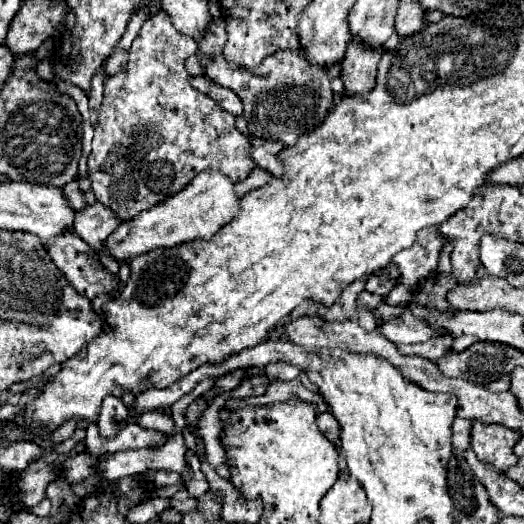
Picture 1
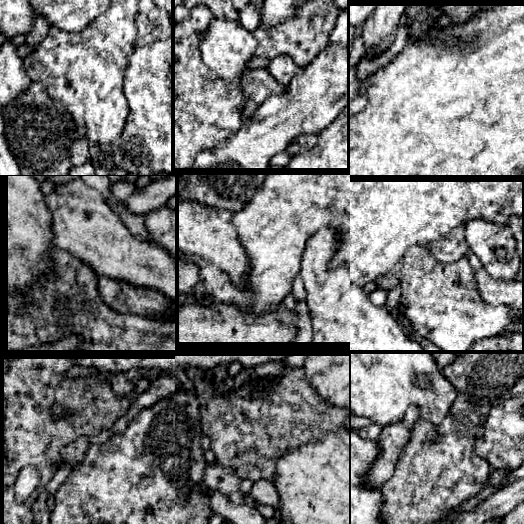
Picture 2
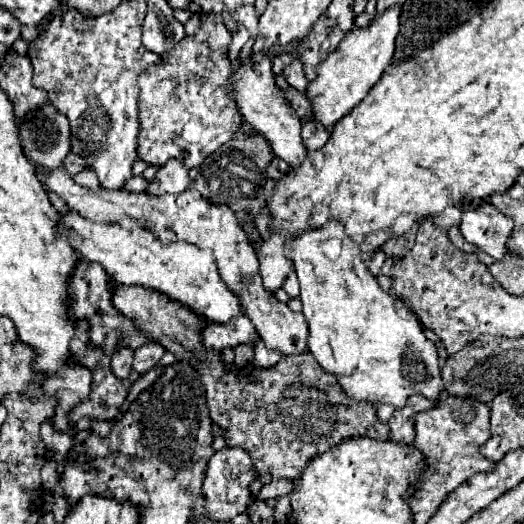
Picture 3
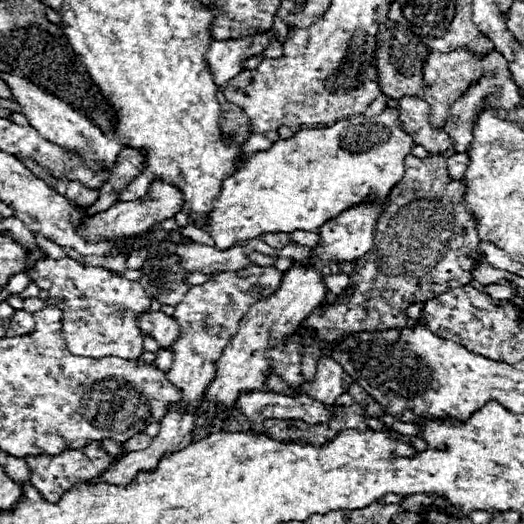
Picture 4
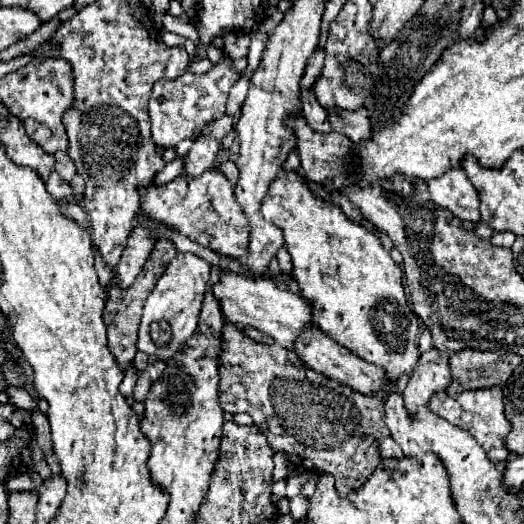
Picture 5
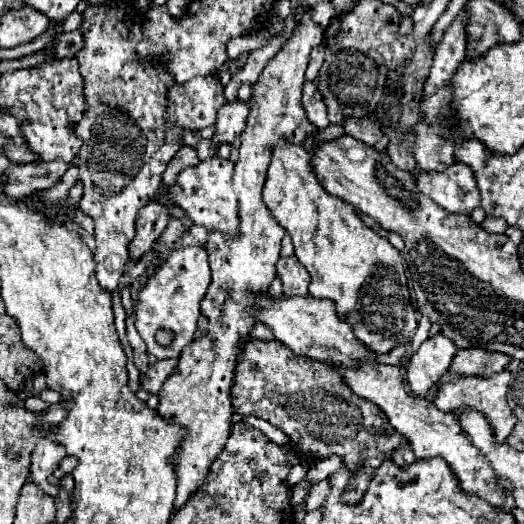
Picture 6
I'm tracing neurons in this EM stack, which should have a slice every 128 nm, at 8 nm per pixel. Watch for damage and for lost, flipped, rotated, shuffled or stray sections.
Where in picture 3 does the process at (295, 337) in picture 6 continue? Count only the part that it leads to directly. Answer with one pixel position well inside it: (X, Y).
(136, 256)

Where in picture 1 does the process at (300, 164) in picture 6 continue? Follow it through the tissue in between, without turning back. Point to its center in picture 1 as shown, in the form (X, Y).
(398, 439)

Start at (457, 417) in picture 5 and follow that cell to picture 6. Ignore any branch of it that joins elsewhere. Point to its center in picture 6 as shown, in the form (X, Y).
(488, 395)

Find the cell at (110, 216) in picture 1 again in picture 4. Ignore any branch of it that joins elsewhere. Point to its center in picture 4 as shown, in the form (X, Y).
(163, 327)

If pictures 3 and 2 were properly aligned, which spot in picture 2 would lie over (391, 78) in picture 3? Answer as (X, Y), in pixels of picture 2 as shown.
(390, 84)

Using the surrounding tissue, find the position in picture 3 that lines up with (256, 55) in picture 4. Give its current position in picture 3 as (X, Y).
(466, 227)

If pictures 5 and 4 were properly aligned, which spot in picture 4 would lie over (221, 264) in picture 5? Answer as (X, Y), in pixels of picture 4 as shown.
(258, 303)

